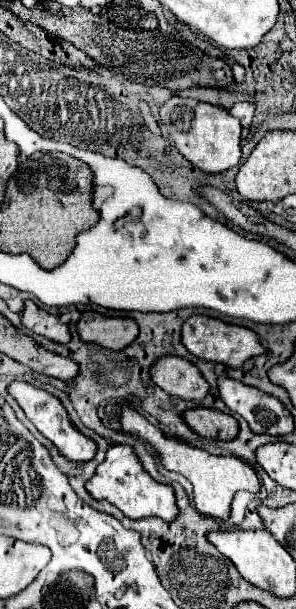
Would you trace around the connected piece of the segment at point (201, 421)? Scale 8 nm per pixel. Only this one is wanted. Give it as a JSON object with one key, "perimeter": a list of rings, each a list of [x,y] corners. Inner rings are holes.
{"perimeter":[[[191,408],[181,414],[185,424],[203,438],[215,440],[233,440],[239,432],[239,424],[233,416],[219,412],[215,408]]]}

